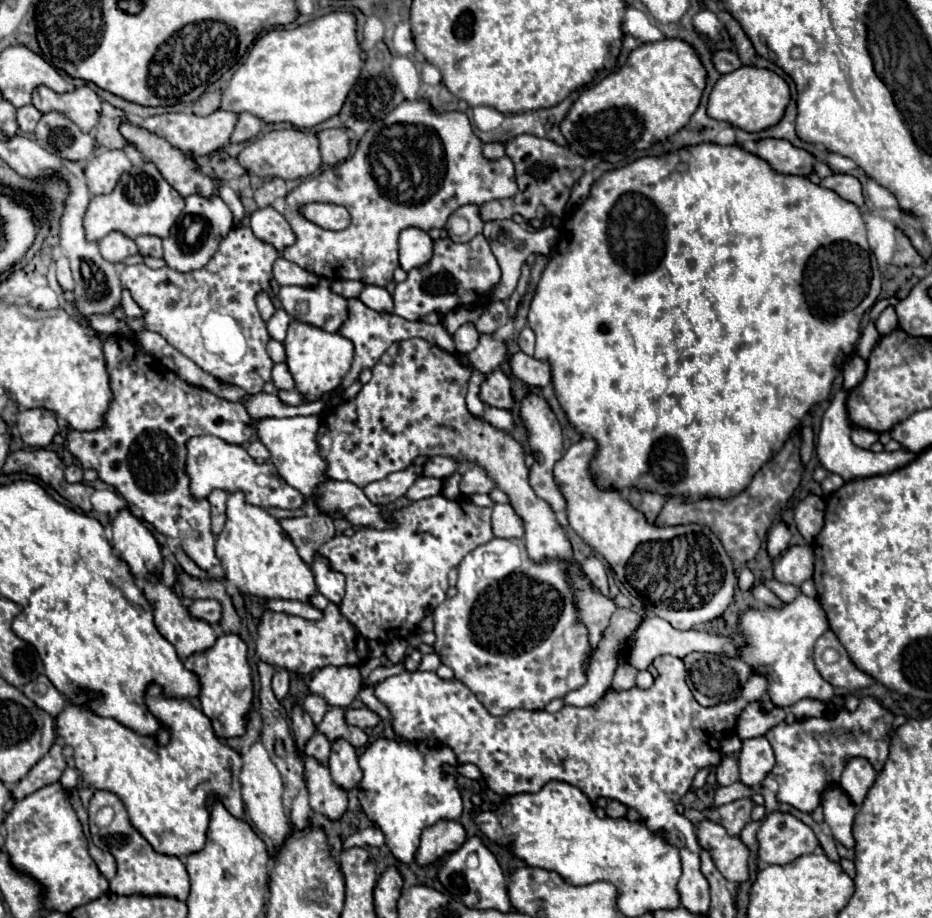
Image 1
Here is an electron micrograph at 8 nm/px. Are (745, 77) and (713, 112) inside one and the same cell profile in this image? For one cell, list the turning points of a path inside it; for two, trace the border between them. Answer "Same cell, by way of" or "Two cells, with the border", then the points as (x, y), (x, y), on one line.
Same cell, by way of (723, 98)

